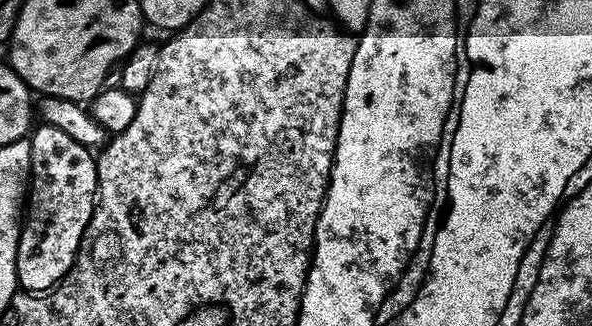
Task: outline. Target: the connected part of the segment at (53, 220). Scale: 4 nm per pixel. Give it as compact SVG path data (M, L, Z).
M44 124L38 127L38 130L36 127L32 131L33 143L27 150L27 157L31 160L30 187L16 254L17 284L22 291L28 293L46 293L52 290L73 267L85 229L93 215L97 196L97 160L91 151L79 144L79 140L71 140L71 136L59 132L59 128Z

